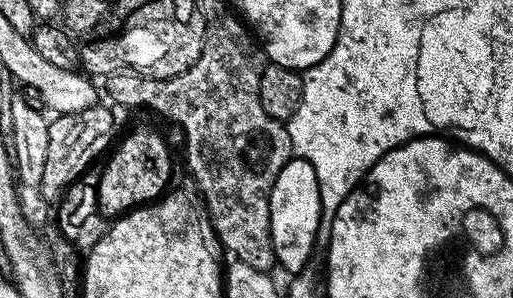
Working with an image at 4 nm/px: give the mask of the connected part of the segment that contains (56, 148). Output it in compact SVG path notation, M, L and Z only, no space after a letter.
M98 102L92 108L72 112L66 116L54 115L49 122L49 133L51 139L47 141L47 163L43 165L43 182L39 189L41 199L47 205L56 205L61 197L65 195L65 189L70 188L76 180L81 179L86 172L90 171L93 159L108 146L113 140L113 112L112 107L104 108L104 103Z

